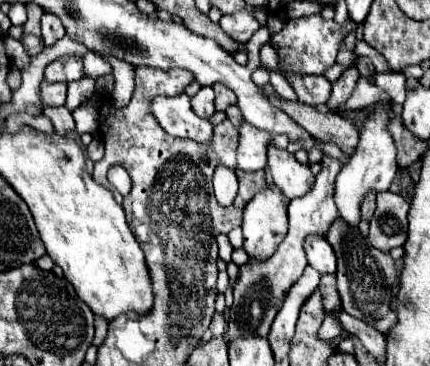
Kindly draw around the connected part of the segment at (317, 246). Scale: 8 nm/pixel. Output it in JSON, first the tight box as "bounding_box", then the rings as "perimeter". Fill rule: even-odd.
{"bounding_box":[306,236,336,274],"perimeter":[[[310,236],[306,240],[306,256],[308,264],[320,274],[336,274],[336,256],[324,236]]]}

